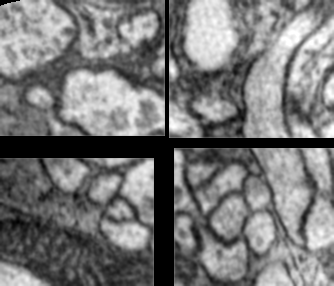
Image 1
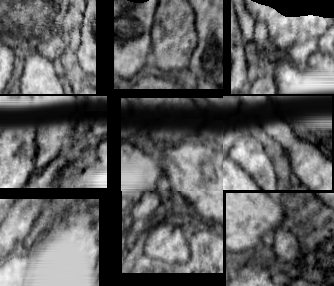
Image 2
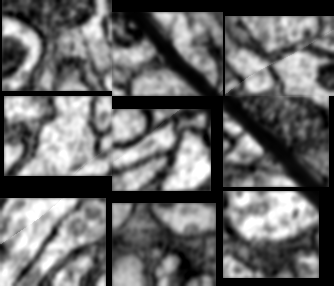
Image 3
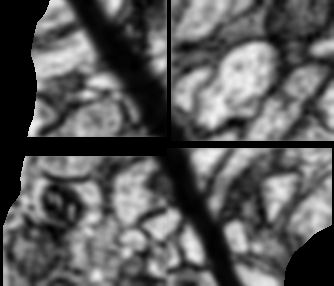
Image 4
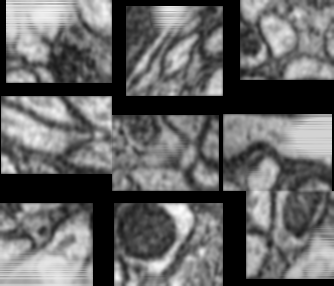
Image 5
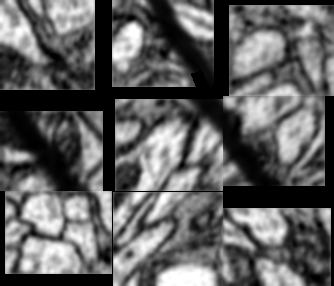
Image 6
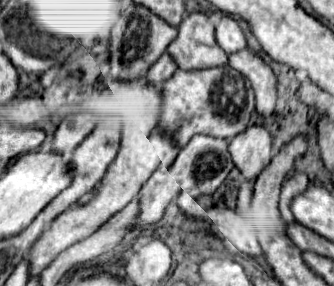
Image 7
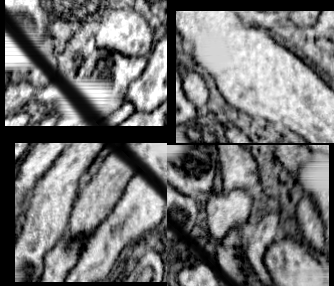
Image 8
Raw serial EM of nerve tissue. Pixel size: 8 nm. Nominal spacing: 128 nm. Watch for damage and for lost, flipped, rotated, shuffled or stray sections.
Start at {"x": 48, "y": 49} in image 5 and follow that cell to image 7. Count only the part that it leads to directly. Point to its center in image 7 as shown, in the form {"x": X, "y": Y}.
{"x": 262, "y": 77}

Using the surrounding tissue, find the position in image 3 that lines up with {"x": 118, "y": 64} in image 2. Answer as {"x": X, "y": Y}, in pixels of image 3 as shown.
{"x": 130, "y": 49}

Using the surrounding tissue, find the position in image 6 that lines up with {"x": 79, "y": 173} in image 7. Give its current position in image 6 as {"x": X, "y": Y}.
{"x": 166, "y": 175}

